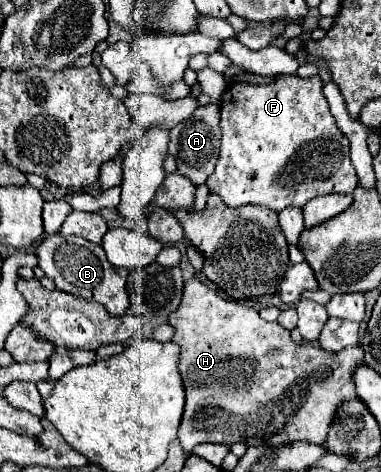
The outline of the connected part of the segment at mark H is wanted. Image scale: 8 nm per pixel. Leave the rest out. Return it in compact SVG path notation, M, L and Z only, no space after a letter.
M191 279L185 289L183 289L183 299L181 305L175 313L169 315L169 325L175 329L173 335L173 343L179 345L181 353L179 353L179 373L183 377L183 387L185 387L185 411L183 411L183 419L179 425L179 441L185 449L187 455L191 455L193 447L197 443L221 443L231 447L233 443L245 443L247 447L259 447L259 445L289 445L295 441L309 441L315 445L321 445L329 433L329 425L331 425L331 417L335 413L335 409L349 399L357 399L355 397L355 385L351 385L351 373L353 367L359 365L359 361L363 361L363 347L361 345L353 345L341 351L325 351L321 347L313 347L311 343L295 343L289 337L289 331L283 329L279 323L267 323L259 317L259 313L253 307L247 307L243 301L233 301L233 299L221 299L217 297L217 293L213 289L209 289L207 285L203 285L197 279Z

